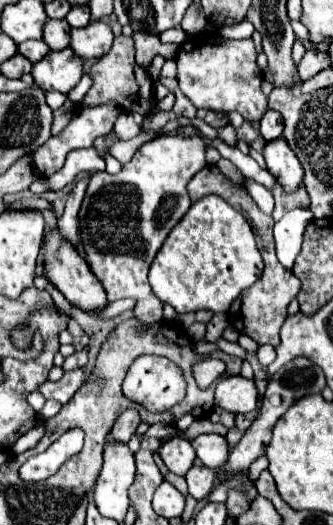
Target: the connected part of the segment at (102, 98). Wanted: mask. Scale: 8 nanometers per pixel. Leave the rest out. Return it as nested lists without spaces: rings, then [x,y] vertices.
[[[118,36],[114,38],[114,44],[110,48],[110,52],[106,56],[102,56],[100,60],[96,60],[96,64],[90,68],[90,76],[94,80],[90,92],[84,98],[84,106],[92,106],[92,104],[106,104],[110,100],[118,102],[120,106],[124,106],[124,98],[136,100],[138,94],[138,78],[148,78],[144,76],[144,70],[140,70],[140,66],[134,60],[134,40],[130,36]]]

